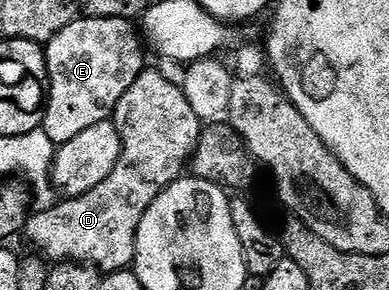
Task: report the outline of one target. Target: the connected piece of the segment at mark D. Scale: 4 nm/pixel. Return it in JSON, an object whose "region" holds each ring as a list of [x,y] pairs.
{"region":[[[145,70],[137,82],[125,90],[125,98],[121,98],[115,107],[113,123],[119,130],[119,137],[123,139],[123,153],[113,168],[113,174],[109,174],[101,186],[93,186],[93,190],[80,196],[60,199],[60,204],[44,212],[36,211],[27,218],[25,237],[35,247],[32,249],[38,250],[48,261],[91,264],[103,274],[130,269],[135,263],[137,230],[141,226],[141,218],[145,218],[145,210],[153,206],[157,197],[174,180],[180,179],[188,171],[199,135],[205,127],[204,121],[199,120],[193,112],[193,106],[189,104],[182,87],[176,81],[174,84],[165,73],[151,70]]]}

